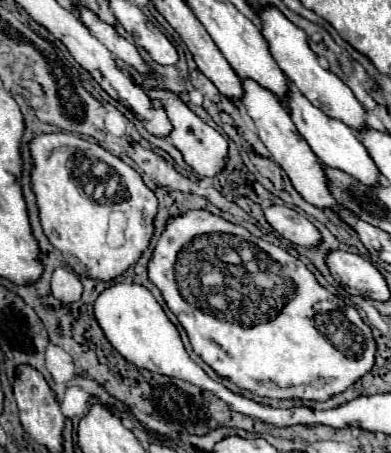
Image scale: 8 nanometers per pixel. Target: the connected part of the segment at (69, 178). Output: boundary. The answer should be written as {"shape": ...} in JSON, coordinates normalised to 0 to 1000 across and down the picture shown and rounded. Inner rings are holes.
{"shape":[[[182,294],[100,298],[79,311],[84,347],[84,426],[100,453],[110,510],[136,545],[161,563],[161,576],[207,611],[243,620],[284,620],[315,607],[381,545],[391,523],[391,488],[402,475],[402,435],[366,404],[361,386],[320,364],[304,347],[284,342],[248,316],[228,316]]]}

